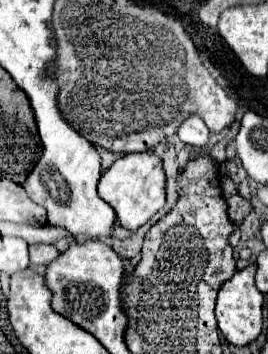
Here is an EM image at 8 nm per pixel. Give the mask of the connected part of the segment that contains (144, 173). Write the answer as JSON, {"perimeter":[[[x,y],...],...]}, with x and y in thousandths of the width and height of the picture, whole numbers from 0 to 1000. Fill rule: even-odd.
{"perimeter":[[[522,429],[522,435],[470,435],[448,452],[433,452],[403,486],[366,514],[373,559],[388,559],[433,599],[433,621],[448,638],[478,650],[515,650],[537,638],[604,582],[619,565],[612,537],[612,480],[604,452],[575,429]]]}

